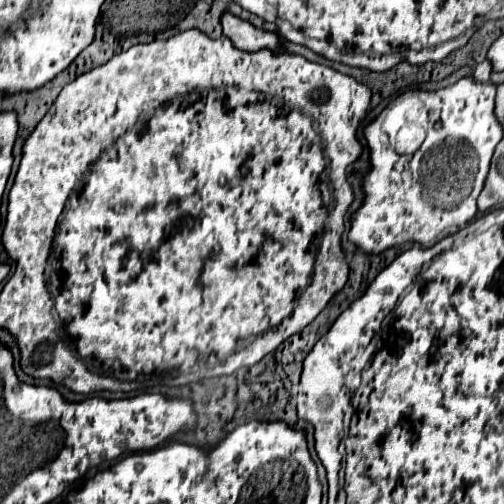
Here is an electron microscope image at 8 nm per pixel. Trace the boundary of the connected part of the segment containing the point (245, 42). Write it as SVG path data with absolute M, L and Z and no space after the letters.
M224 12L220 16L220 24L222 24L222 34L226 38L230 38L232 44L238 46L240 50L248 50L248 52L254 52L260 48L270 48L274 52L280 50L280 40L276 34L258 30L250 22L246 22L230 12Z

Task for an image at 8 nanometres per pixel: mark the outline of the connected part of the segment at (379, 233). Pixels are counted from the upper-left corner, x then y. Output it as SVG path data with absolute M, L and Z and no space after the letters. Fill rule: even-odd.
M470 76L432 93L416 88L396 96L378 118L366 126L364 136L370 146L372 170L364 178L364 194L366 194L364 204L352 216L352 228L348 234L350 242L360 246L368 254L378 254L384 252L386 248L404 242L418 242L422 246L430 246L438 242L442 236L460 230L476 216L478 212L476 198L484 186L494 148L502 140L502 126L494 116L494 94L496 86L492 82L478 84ZM406 124L418 124L426 130L424 144L412 156L400 156L394 150L396 134Z

